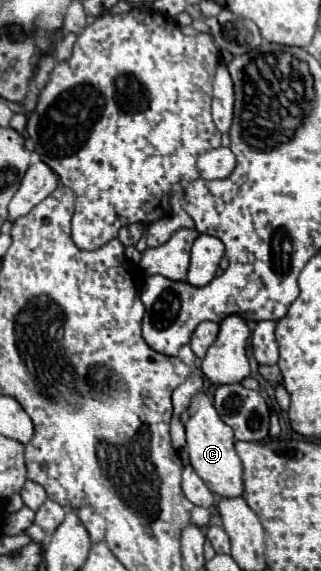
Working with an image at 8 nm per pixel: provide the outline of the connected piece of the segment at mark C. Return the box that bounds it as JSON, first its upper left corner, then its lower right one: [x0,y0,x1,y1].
[185,393,245,499]

